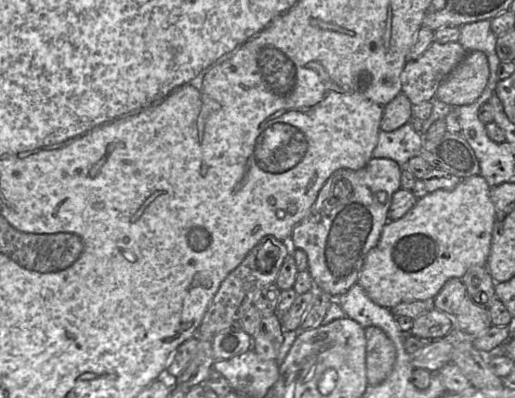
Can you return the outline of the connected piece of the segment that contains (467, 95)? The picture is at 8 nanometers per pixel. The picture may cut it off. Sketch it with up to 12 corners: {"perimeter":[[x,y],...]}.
{"perimeter":[[467,52],[435,98],[469,105],[484,91],[489,64]]}

